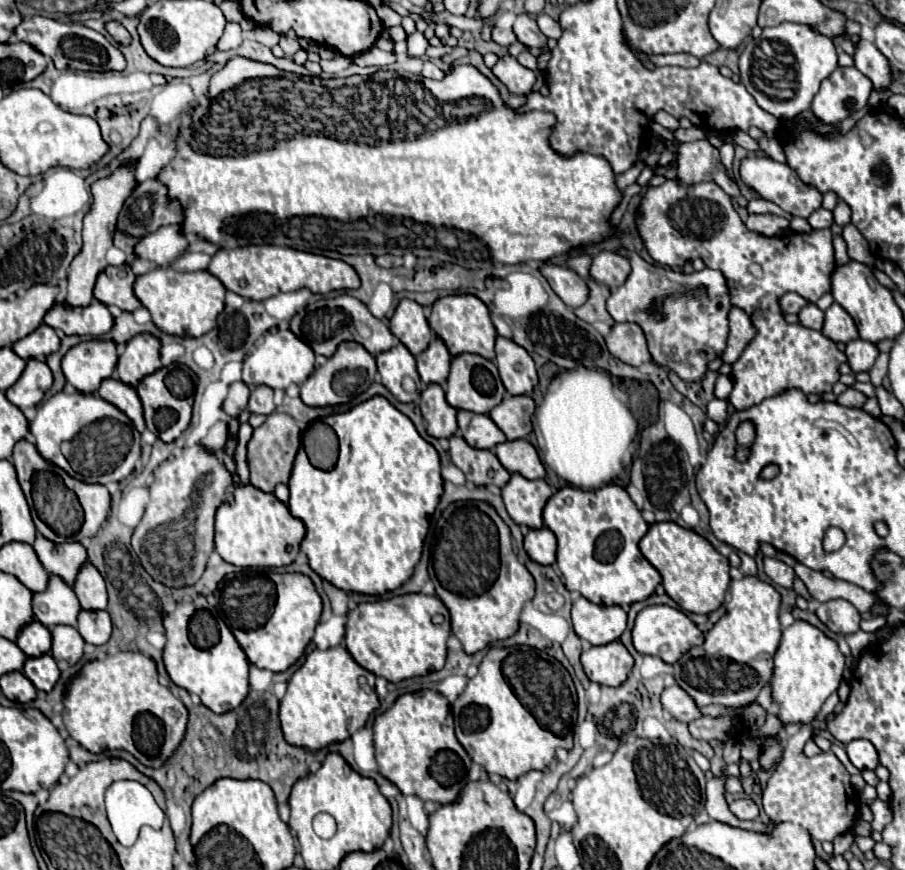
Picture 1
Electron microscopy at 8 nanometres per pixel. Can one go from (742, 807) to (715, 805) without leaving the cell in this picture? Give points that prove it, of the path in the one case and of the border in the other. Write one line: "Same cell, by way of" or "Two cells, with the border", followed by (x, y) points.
Two cells, with the border (727, 805), (729, 807), (729, 810), (737, 818), (739, 818), (739, 820), (758, 820)

